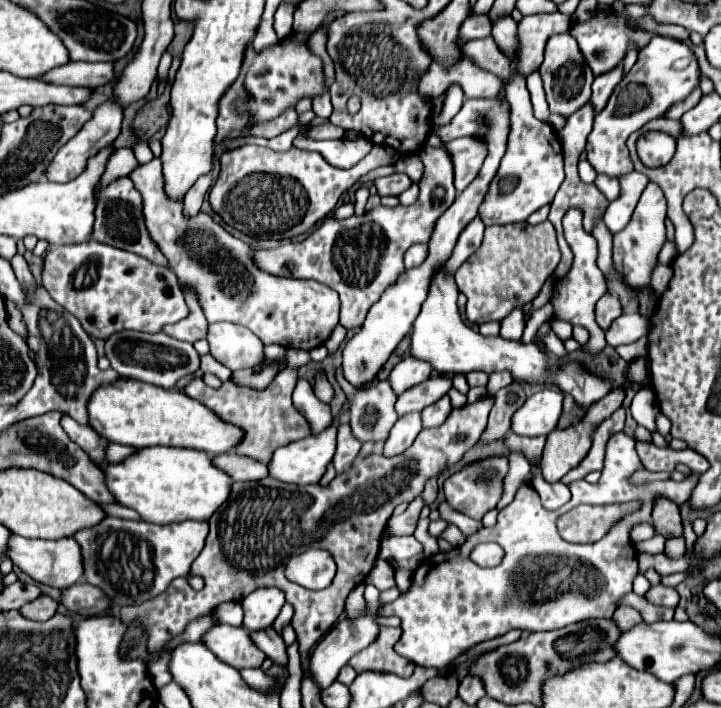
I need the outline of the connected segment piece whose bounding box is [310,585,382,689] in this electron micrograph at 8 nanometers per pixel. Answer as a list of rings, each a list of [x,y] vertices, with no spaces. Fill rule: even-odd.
[[[366,585],[366,591],[364,591],[364,599],[366,599],[366,613],[362,613],[360,617],[356,619],[340,619],[332,631],[328,631],[328,635],[318,643],[318,647],[312,651],[310,655],[310,671],[312,671],[312,677],[316,679],[316,683],[320,683],[320,687],[328,687],[340,673],[340,669],[356,655],[360,653],[362,649],[366,649],[368,645],[372,645],[376,639],[378,639],[378,623],[376,619],[380,617],[380,609],[382,609],[382,601],[380,601],[380,589],[376,589],[374,585]]]

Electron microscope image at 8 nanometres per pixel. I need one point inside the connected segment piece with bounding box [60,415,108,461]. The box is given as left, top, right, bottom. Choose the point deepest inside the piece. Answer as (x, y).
(83, 437)

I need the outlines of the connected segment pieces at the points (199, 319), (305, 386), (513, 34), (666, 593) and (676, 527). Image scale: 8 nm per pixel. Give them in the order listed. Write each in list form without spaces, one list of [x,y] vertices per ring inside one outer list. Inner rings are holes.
[[[184,291],[184,295],[186,295],[186,303],[190,307],[188,319],[182,319],[180,323],[174,323],[172,327],[164,327],[164,333],[172,335],[174,339],[180,339],[180,341],[194,343],[198,339],[204,339],[208,321],[204,319],[204,313],[200,311],[200,305],[196,303],[196,299],[192,299],[192,293]]]
[[[298,379],[294,395],[292,395],[294,407],[312,423],[312,433],[320,433],[328,423],[332,423],[332,415],[330,415],[330,407],[320,403],[314,393],[312,393],[312,385],[308,379]]]
[[[508,15],[504,19],[498,19],[494,25],[492,25],[492,37],[496,41],[496,45],[500,47],[500,51],[504,55],[514,55],[518,53],[516,49],[520,47],[520,41],[518,41],[518,31],[516,31],[516,23],[514,19]]]
[[[664,585],[650,587],[644,597],[652,605],[662,605],[662,607],[676,607],[678,605],[678,593],[672,587],[664,587]]]
[[[656,497],[652,509],[652,525],[664,537],[682,535],[682,519],[678,505],[666,497]]]

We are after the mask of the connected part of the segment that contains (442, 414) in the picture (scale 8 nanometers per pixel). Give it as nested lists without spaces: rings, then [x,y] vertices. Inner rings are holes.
[[[448,395],[440,397],[436,403],[428,405],[428,407],[422,411],[422,425],[424,425],[424,427],[440,427],[440,425],[448,419],[448,415],[450,415],[452,409],[454,409],[454,407],[452,407],[452,403],[450,403],[450,397],[448,397]]]

